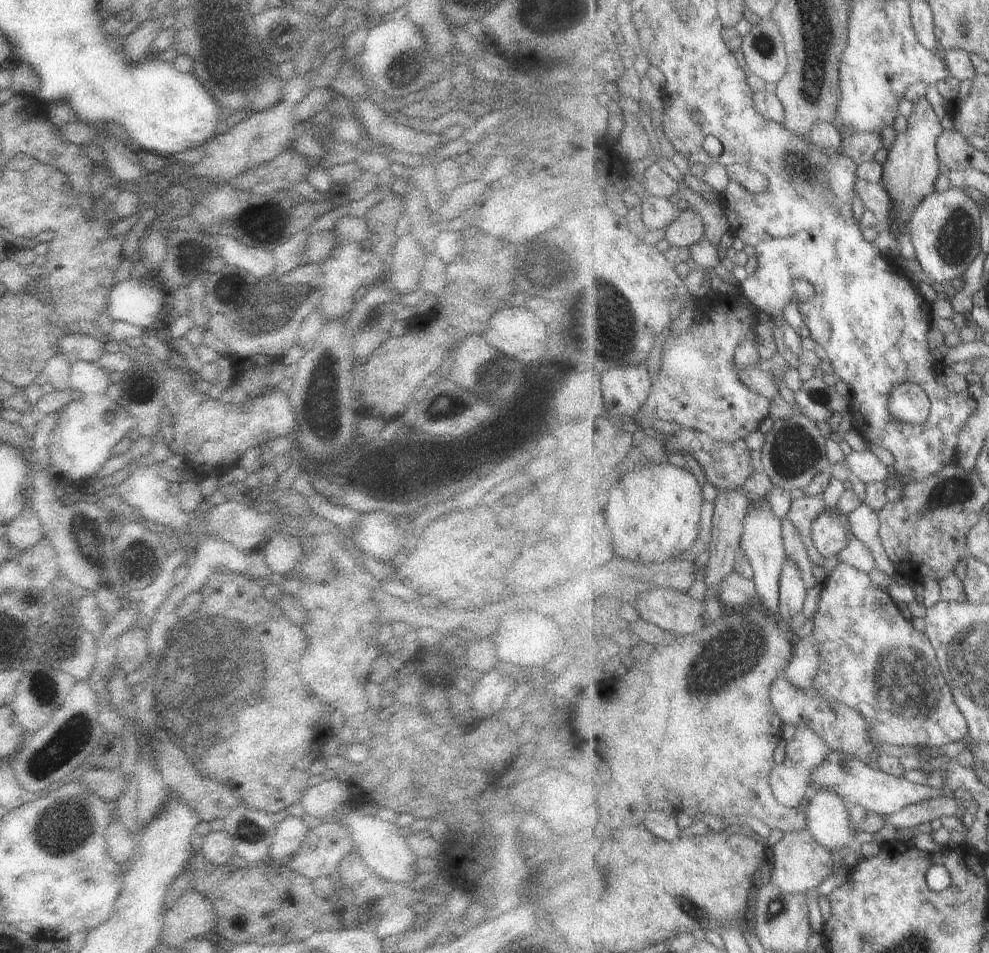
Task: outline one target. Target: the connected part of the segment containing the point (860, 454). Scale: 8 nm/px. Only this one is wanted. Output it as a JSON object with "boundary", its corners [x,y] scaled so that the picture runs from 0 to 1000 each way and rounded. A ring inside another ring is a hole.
{"boundary":[[[878,470],[873,473],[861,473],[855,482],[859,498],[865,504],[872,504],[876,510],[880,506],[895,506],[902,497],[896,485],[894,486],[886,474]]]}

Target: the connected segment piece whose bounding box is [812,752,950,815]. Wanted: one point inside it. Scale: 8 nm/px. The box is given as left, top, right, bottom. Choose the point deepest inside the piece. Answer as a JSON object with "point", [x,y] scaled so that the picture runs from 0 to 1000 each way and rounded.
{"point":[867,821]}

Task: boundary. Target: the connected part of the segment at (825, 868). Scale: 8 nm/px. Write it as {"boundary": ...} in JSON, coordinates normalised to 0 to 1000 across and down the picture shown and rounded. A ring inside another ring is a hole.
{"boundary":[[[810,871],[809,873],[795,874],[782,889],[783,892],[783,910],[778,914],[776,924],[789,930],[789,934],[795,938],[816,938],[819,934],[824,934],[835,925],[843,911],[843,900],[841,892],[837,888],[831,888],[819,871]]]}

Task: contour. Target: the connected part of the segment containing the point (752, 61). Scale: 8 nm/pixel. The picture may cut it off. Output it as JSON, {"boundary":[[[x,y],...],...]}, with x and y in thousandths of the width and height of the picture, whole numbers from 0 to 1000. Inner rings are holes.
{"boundary":[[[779,17],[769,20],[760,34],[751,39],[754,72],[777,87],[786,87],[797,78],[798,57],[787,23]]]}

